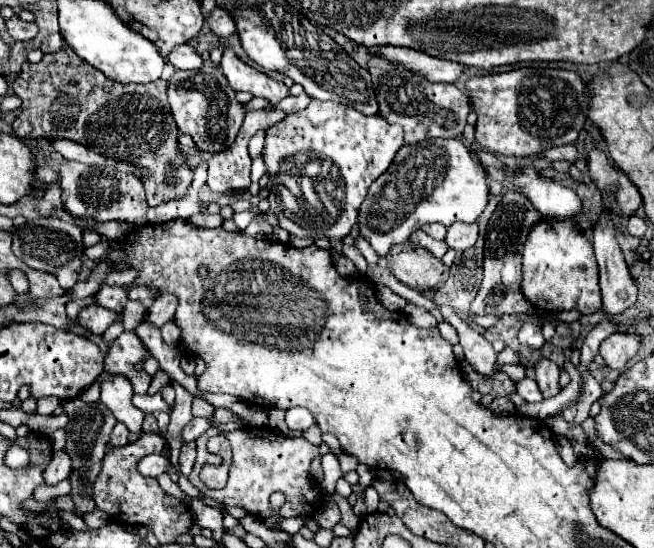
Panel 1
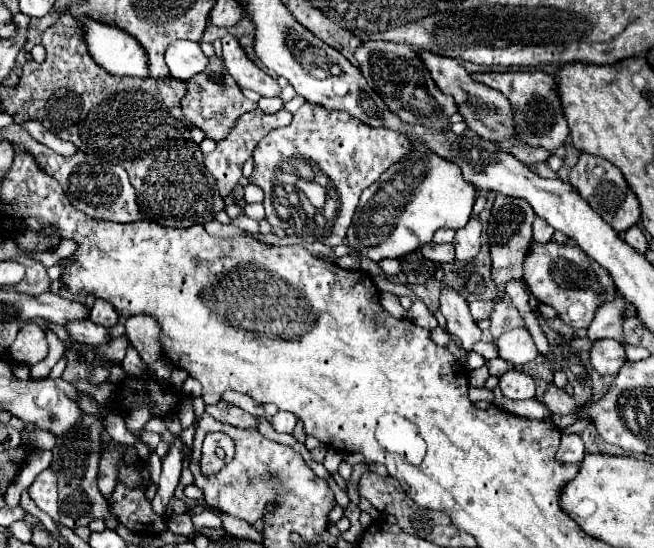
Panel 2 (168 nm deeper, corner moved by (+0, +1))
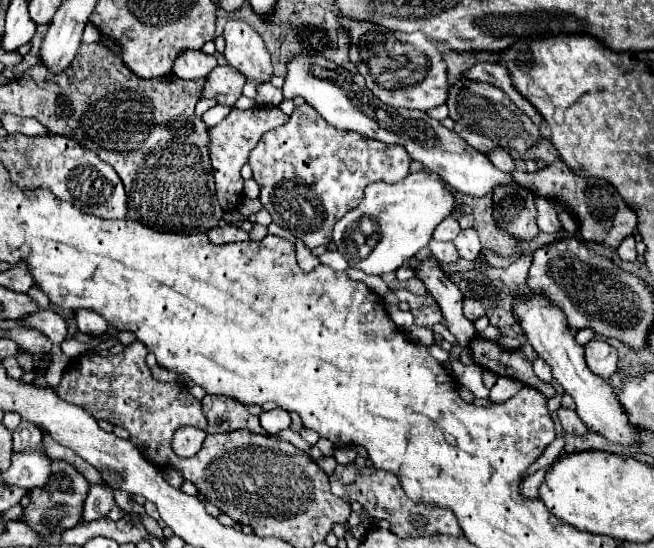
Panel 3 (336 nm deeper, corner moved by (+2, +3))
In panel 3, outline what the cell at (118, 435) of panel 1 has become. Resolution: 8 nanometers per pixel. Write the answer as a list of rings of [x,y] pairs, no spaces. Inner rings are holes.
[[[99,482],[99,484],[91,484],[89,496],[85,500],[85,508],[83,508],[83,520],[97,520],[109,514],[109,510],[115,506],[115,498],[113,498],[113,490]]]

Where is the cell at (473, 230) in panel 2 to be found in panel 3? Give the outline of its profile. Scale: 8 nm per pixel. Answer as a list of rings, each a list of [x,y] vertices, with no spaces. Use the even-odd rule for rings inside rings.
[[[475,228],[461,230],[459,236],[453,240],[453,244],[457,246],[459,256],[465,260],[475,260],[481,254],[481,242],[479,242],[479,234]]]

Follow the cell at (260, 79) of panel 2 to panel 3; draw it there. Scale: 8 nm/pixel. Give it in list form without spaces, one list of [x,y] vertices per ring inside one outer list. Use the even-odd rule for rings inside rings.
[[[229,20],[225,24],[225,30],[223,30],[223,38],[227,42],[225,46],[225,60],[229,62],[229,66],[233,66],[237,72],[243,72],[243,76],[247,80],[253,80],[257,84],[263,84],[263,82],[269,82],[273,78],[273,66],[271,66],[271,56],[269,52],[265,50],[265,44],[263,44],[263,38],[243,20]]]

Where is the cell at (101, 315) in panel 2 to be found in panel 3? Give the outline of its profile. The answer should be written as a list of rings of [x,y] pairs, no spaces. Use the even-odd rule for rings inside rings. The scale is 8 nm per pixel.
[[[77,312],[77,326],[79,332],[91,334],[91,336],[101,336],[107,330],[105,320],[101,320],[101,316],[97,316],[97,312]]]

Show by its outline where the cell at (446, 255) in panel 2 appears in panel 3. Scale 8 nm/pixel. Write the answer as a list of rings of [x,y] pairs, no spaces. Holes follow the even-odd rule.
[[[431,240],[429,246],[427,246],[427,252],[437,258],[439,262],[453,262],[459,258],[457,254],[457,248],[453,246],[453,242],[437,242],[437,240]]]

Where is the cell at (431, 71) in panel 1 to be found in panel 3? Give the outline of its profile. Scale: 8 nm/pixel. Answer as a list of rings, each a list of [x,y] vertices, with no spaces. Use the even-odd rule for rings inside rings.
[[[459,78],[455,84],[449,86],[447,106],[449,106],[449,116],[455,120],[455,124],[471,132],[477,132],[481,136],[487,136],[491,140],[497,140],[501,146],[509,146],[519,154],[525,154],[527,148],[531,148],[537,142],[539,128],[497,86]]]

